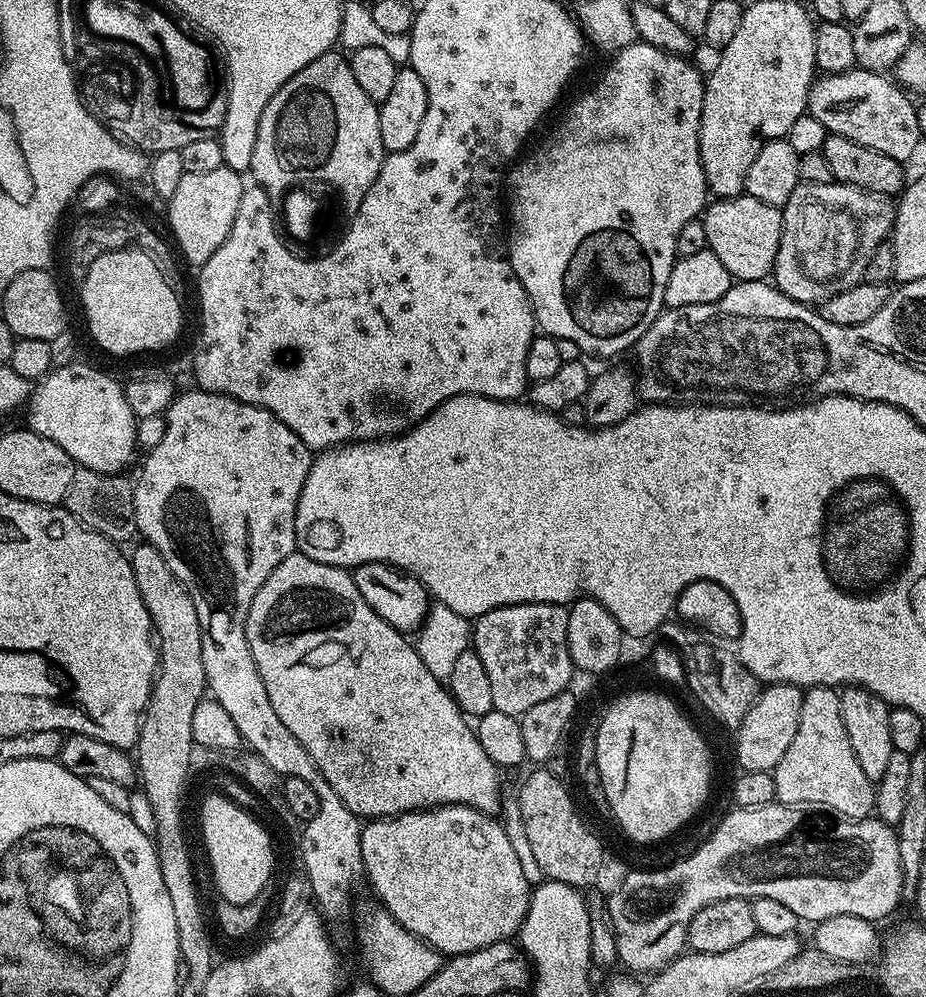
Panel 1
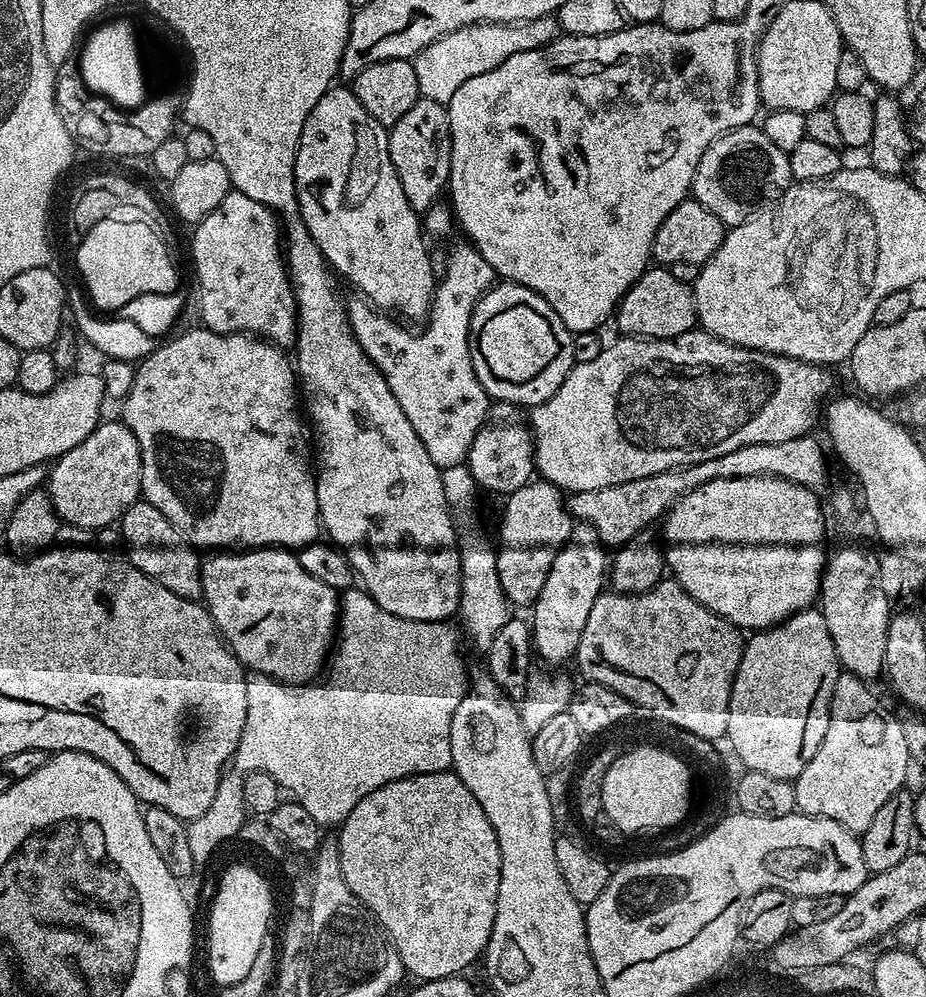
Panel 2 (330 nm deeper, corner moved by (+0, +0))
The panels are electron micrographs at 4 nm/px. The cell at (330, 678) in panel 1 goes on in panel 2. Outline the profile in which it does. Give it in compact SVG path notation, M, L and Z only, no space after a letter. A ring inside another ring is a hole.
M253 548L251 550L220 550L203 561L200 573L202 574L202 600L206 605L212 620L216 623L216 629L224 643L228 645L245 669L253 672L261 672L270 678L280 681L281 684L307 684L315 681L320 671L323 673L326 668L326 661L329 659L328 647L333 647L338 636L338 621L340 618L340 596L337 589L318 582L318 578L312 577L309 572L302 570L302 562L298 562L296 552L287 548Z

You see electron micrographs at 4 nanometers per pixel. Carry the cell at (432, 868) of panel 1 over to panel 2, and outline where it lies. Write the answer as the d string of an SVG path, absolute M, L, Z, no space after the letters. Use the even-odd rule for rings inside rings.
M427 772L417 776L407 776L401 780L390 782L362 798L354 810L339 825L338 843L340 845L340 861L342 862L342 874L346 878L346 886L354 890L354 894L372 911L380 927L384 929L393 946L398 950L398 958L402 958L405 973L409 977L417 976L417 981L437 980L447 976L459 976L467 973L467 968L472 963L479 961L484 955L484 949L490 942L490 934L494 930L494 914L498 906L498 882L500 881L500 871L502 870L502 858L500 857L500 847L498 838L494 834L494 826L490 826L490 818L486 818L486 810L470 794L470 790L458 778L455 772Z

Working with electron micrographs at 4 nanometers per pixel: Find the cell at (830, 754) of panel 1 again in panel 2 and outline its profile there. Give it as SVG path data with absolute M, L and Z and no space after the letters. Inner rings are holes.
M841 671L840 677L834 682L834 694L830 698L830 722L826 726L826 738L822 738L822 746L818 746L814 758L810 758L810 762L806 762L806 766L802 770L802 774L798 774L795 778L796 785L796 806L803 815L821 816L822 818L830 818L834 822L838 822L848 832L863 834L870 826L870 822L874 822L874 814L878 814L878 809L890 799L898 789L905 787L904 779L908 776L908 763L910 757L908 747L906 746L906 734L902 734L902 726L897 717L892 717L892 712L871 692L869 685L865 681L859 680L854 674Z

